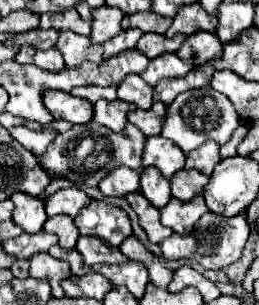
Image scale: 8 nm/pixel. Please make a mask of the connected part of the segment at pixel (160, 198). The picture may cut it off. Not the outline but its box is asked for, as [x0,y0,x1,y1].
[141,166,171,208]

